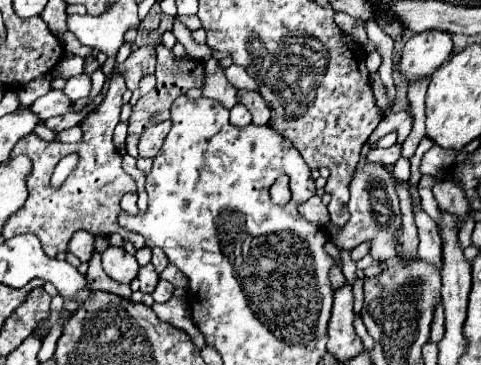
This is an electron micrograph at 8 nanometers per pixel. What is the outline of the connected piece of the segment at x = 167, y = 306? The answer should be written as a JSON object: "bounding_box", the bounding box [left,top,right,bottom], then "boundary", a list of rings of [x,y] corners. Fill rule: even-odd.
{"bounding_box":[151,296,205,348],"boundary":[[[171,296],[171,298],[169,298],[167,302],[163,302],[163,304],[157,304],[157,302],[155,302],[151,308],[153,308],[153,312],[155,312],[161,320],[167,320],[167,322],[175,324],[177,328],[185,330],[189,336],[193,336],[193,342],[197,344],[197,348],[201,348],[201,346],[205,344],[201,332],[195,328],[193,320],[191,320],[191,312],[189,312],[189,310],[185,308],[185,304],[183,304],[183,298]]]}

